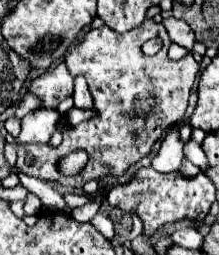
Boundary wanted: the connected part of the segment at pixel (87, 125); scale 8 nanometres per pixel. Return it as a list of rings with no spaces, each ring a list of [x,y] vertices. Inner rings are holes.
[[[146,19],[138,29],[126,33],[116,33],[106,25],[102,25],[100,29],[90,29],[84,39],[66,55],[66,65],[74,77],[86,77],[90,95],[94,99],[96,115],[64,131],[64,139],[58,147],[38,143],[20,144],[17,149],[16,167],[26,175],[56,183],[58,159],[78,147],[84,147],[90,153],[90,161],[76,179],[68,181],[68,185],[74,183],[74,187],[82,187],[92,179],[100,181],[106,177],[124,175],[124,171],[128,171],[128,167],[146,157],[152,145],[162,137],[162,133],[186,113],[188,97],[192,93],[192,85],[196,81],[200,65],[190,53],[178,61],[172,61],[168,57],[170,43],[172,41],[164,25],[154,23],[152,19]],[[152,37],[160,37],[164,47],[154,57],[146,57],[140,51],[140,45]],[[26,151],[36,155],[36,165],[26,167]]]

